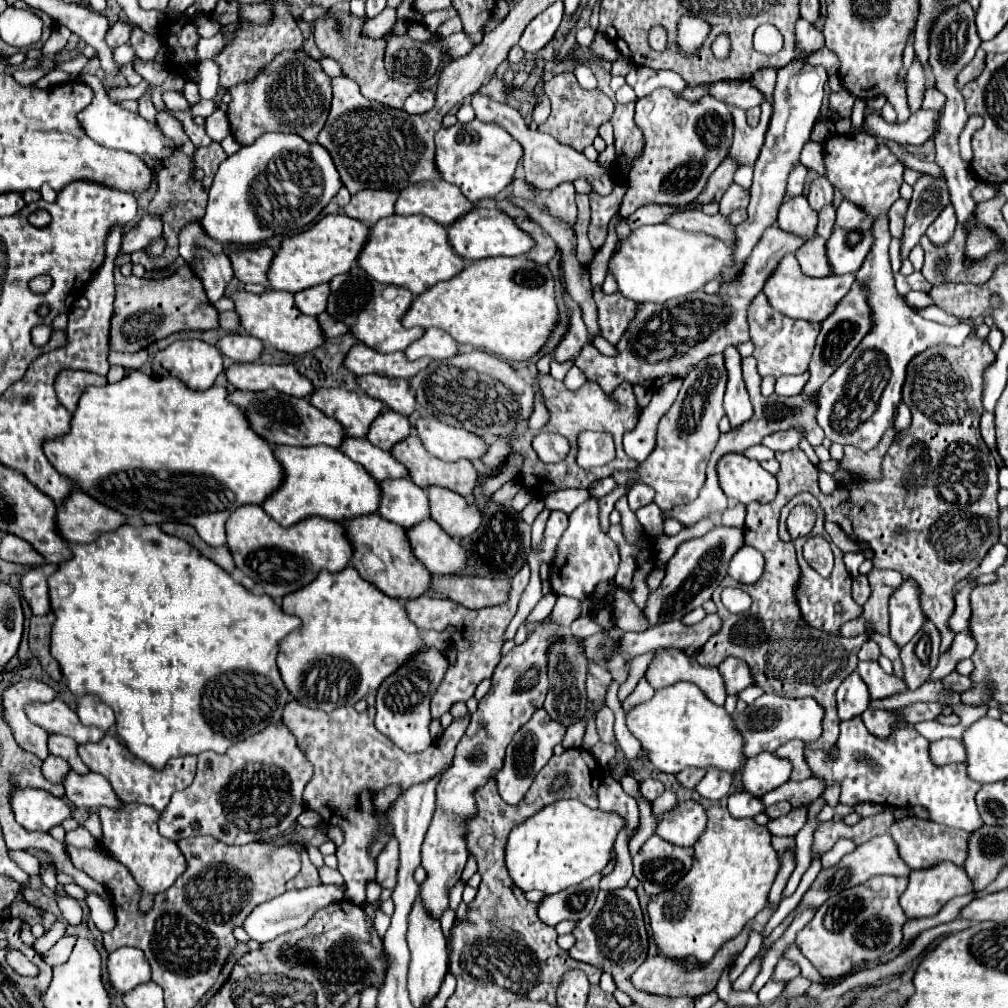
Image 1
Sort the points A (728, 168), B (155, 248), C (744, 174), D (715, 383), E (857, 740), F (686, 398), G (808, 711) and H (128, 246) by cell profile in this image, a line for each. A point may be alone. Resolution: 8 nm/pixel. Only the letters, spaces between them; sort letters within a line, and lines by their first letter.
A
B
C
D F
E
G
H

